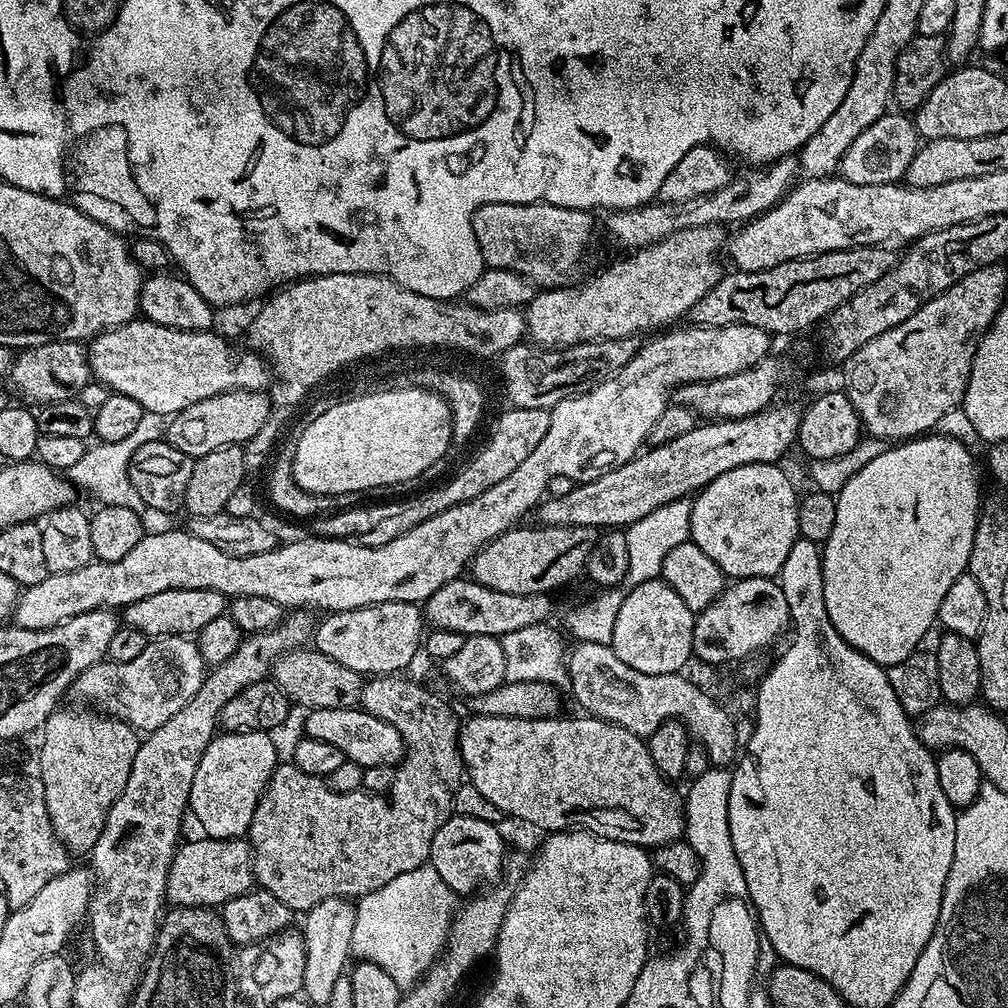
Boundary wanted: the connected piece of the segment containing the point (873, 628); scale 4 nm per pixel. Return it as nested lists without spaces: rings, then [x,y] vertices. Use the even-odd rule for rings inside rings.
[[[925,434],[923,436],[917,436],[911,440],[905,440],[903,442],[893,443],[885,452],[880,452],[877,456],[872,456],[860,469],[855,469],[852,472],[850,482],[846,482],[846,486],[842,486],[840,492],[835,493],[836,497],[836,509],[838,515],[834,517],[834,530],[830,530],[830,538],[825,540],[822,545],[822,555],[824,558],[824,565],[822,566],[822,586],[824,587],[824,597],[826,598],[826,614],[830,618],[830,622],[834,622],[834,630],[838,630],[838,634],[842,634],[842,638],[846,638],[846,642],[850,646],[854,646],[854,650],[858,650],[862,654],[866,654],[866,658],[870,658],[874,662],[889,666],[892,664],[900,663],[908,655],[917,651],[921,647],[920,644],[924,640],[924,635],[931,630],[932,624],[937,623],[936,615],[938,614],[938,606],[942,606],[942,598],[946,598],[946,590],[950,590],[950,586],[954,586],[954,582],[959,576],[965,575],[968,572],[968,559],[970,558],[970,550],[974,546],[974,534],[976,533],[976,523],[980,517],[982,511],[982,488],[980,492],[980,472],[982,476],[982,468],[976,465],[976,460],[972,457],[972,452],[963,444],[960,440],[955,440],[952,436],[936,436],[937,434]]]

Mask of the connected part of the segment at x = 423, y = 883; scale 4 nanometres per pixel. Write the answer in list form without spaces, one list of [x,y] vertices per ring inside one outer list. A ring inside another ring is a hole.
[[[425,866],[418,870],[409,870],[406,874],[398,874],[398,878],[390,878],[390,882],[386,882],[386,886],[382,886],[370,894],[359,897],[358,903],[356,904],[356,921],[354,922],[354,934],[352,935],[351,955],[382,966],[382,970],[386,970],[386,974],[390,974],[390,978],[394,978],[394,982],[398,982],[400,989],[407,990],[411,988],[427,972],[429,966],[436,962],[437,956],[440,955],[442,949],[447,945],[448,930],[452,926],[452,918],[458,908],[456,900],[458,901],[457,893],[452,892],[450,886],[446,886],[446,882],[442,882],[442,878],[438,878],[438,870],[434,870],[431,866]]]

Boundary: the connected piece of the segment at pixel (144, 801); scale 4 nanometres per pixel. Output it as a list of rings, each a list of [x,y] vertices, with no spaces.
[[[292,610],[278,626],[245,635],[238,650],[234,650],[226,662],[215,665],[205,675],[198,694],[194,694],[194,698],[186,702],[186,706],[182,706],[182,710],[178,710],[170,722],[158,726],[158,730],[147,733],[141,739],[138,754],[134,754],[134,762],[130,766],[130,778],[126,778],[126,790],[122,790],[108,811],[102,834],[98,834],[98,842],[90,850],[94,887],[92,900],[88,904],[86,928],[92,931],[92,944],[97,954],[105,960],[101,960],[105,965],[120,964],[131,956],[144,958],[151,953],[158,921],[166,904],[164,890],[170,862],[181,839],[180,823],[184,820],[184,812],[186,816],[189,811],[190,786],[194,786],[194,774],[198,770],[198,762],[202,762],[202,754],[206,754],[206,746],[210,746],[213,736],[217,735],[222,706],[226,706],[226,702],[230,702],[230,698],[234,698],[234,694],[246,686],[265,679],[271,673],[272,663],[282,654],[303,648],[313,639],[314,620],[308,616],[311,615],[307,611]]]

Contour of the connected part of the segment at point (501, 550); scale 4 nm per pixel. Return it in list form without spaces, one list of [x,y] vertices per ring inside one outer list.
[[[517,526],[494,538],[485,548],[480,549],[470,565],[471,579],[482,586],[502,590],[506,594],[552,594],[555,588],[568,584],[576,575],[585,571],[590,554],[596,545],[597,529],[586,526]]]

